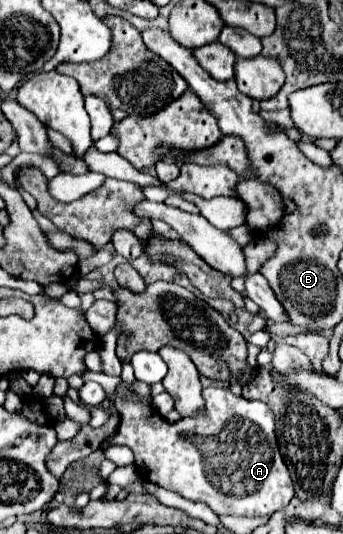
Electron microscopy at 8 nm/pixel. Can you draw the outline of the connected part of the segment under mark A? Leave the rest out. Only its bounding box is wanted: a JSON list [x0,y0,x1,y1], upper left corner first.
[85,373,293,517]

